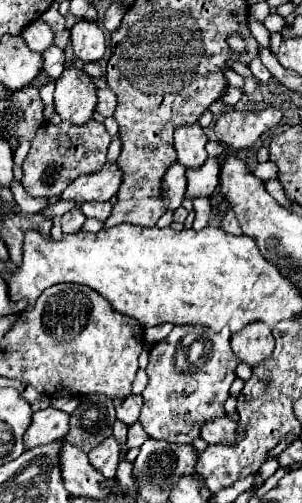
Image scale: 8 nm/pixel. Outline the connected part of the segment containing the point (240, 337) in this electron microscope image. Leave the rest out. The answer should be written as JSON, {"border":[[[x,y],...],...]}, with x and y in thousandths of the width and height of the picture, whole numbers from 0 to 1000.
{"border":[[[831,642],[765,666],[765,694],[805,722],[825,726],[844,726],[897,706],[904,690],[911,674],[897,666],[897,654],[871,642]]]}

